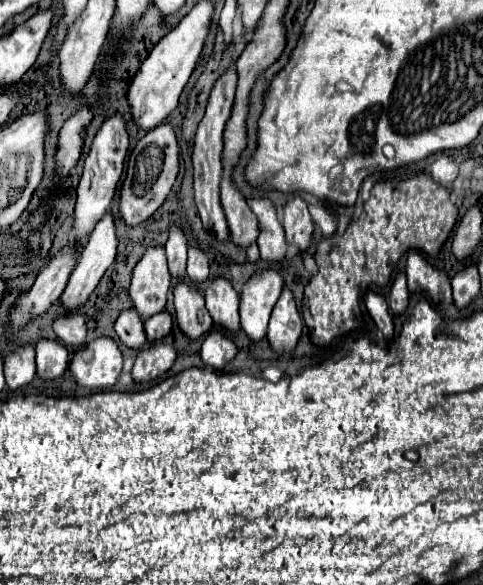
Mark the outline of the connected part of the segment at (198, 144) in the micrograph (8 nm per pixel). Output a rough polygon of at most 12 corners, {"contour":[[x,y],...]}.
{"contour":[[235,66],[215,84],[193,150],[203,226],[229,236],[219,198],[223,130],[237,88]]}

